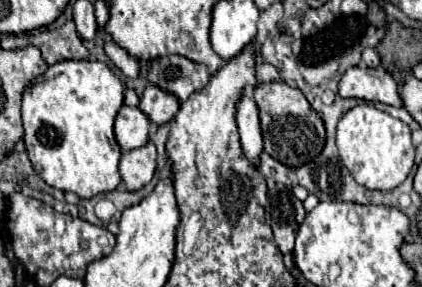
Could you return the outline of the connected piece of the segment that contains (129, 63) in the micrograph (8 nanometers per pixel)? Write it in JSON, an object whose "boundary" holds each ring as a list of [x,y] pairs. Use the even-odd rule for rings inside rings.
{"boundary":[[[99,31],[99,37],[103,39],[103,45],[105,45],[105,53],[107,53],[107,57],[129,77],[129,79],[135,79],[135,77],[139,77],[139,73],[141,73],[141,67],[139,67],[139,61],[137,59],[133,59],[133,57],[129,57],[121,47],[117,47],[113,41],[111,41],[111,37],[109,35],[105,35],[103,31]]]}

